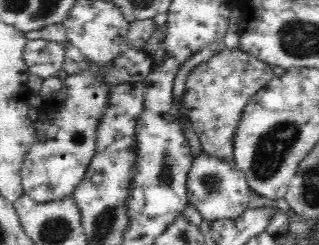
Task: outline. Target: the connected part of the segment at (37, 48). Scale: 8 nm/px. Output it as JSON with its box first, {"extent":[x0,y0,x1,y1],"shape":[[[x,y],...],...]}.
{"extent":[23,40,65,78],"shape":[[[28,40],[23,52],[23,58],[29,74],[39,75],[41,78],[57,75],[63,66],[65,58],[64,43],[50,40]]]}

